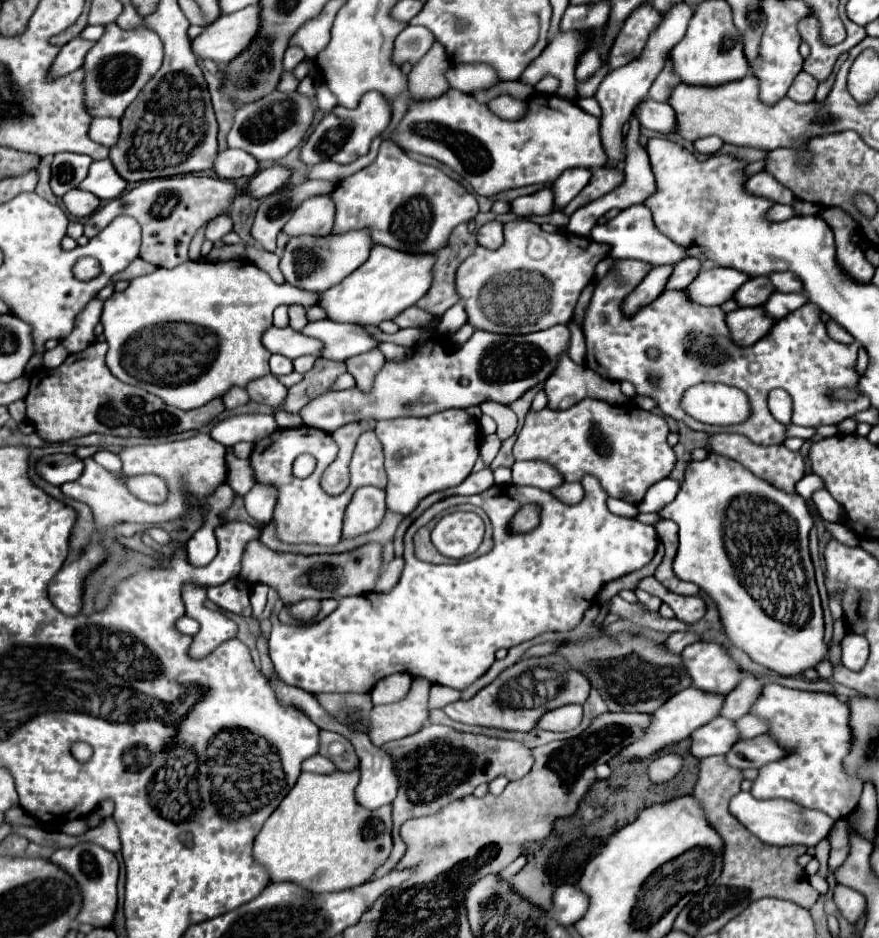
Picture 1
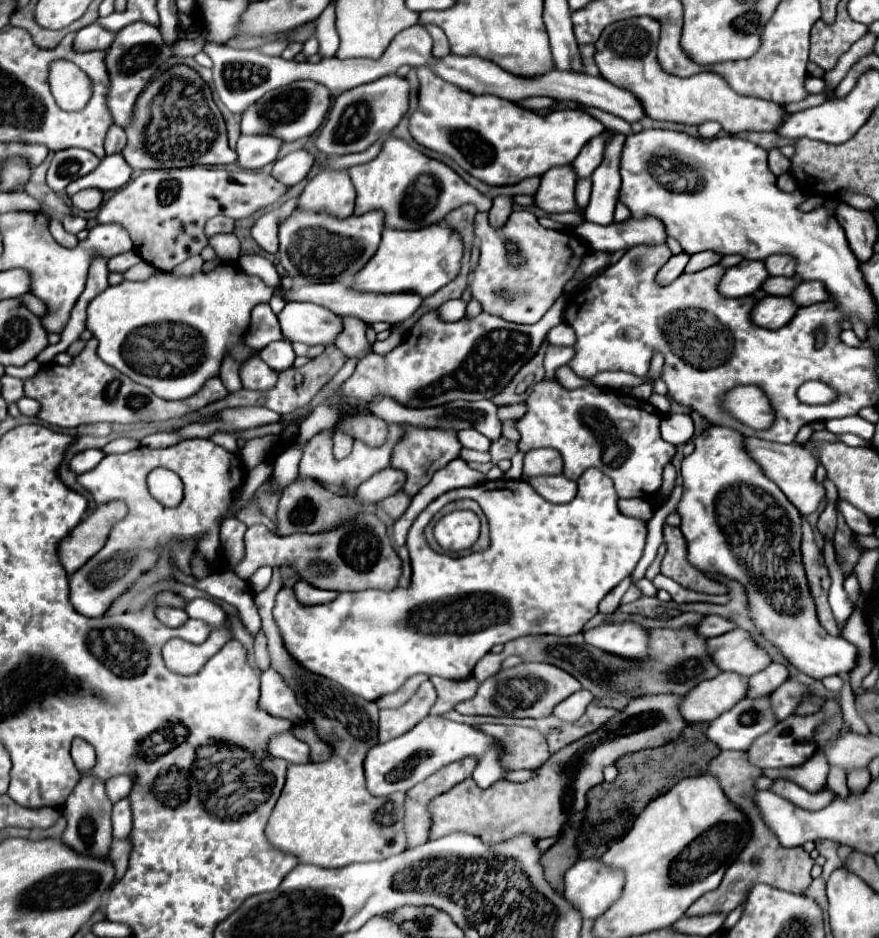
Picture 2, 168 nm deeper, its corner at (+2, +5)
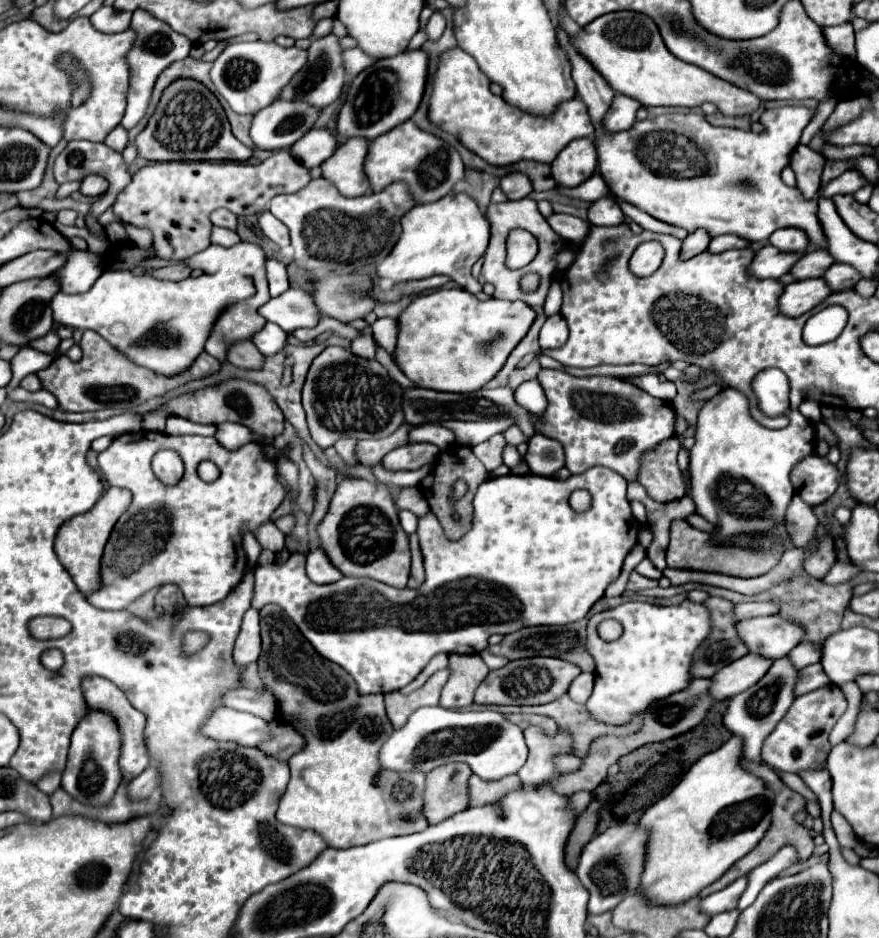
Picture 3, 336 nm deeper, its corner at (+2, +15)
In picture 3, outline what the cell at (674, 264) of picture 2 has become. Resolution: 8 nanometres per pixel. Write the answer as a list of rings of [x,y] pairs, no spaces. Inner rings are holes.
[[[703,228],[697,230],[697,232],[693,232],[693,234],[689,234],[689,236],[683,240],[681,256],[683,256],[683,258],[693,258],[693,256],[705,252],[707,246],[709,246],[709,240],[711,240],[711,236],[709,236],[707,232],[703,232]]]

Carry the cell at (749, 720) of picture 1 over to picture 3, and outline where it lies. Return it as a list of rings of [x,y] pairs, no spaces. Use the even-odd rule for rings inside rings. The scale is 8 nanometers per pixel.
[[[813,664],[813,666],[805,666],[803,670],[799,670],[799,680],[797,680],[797,688],[795,694],[805,694],[809,690],[817,690],[821,686],[827,686],[829,678],[823,674],[821,664]]]

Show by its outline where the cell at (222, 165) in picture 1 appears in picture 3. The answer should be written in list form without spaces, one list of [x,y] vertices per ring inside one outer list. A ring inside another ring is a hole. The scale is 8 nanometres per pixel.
[[[275,100],[253,116],[251,138],[261,150],[291,148],[317,122],[321,108],[301,104],[299,100]]]

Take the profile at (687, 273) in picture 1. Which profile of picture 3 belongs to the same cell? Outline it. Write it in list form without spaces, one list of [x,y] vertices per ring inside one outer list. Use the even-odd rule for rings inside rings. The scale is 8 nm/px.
[[[717,236],[709,244],[709,252],[725,252],[731,248],[747,248],[749,240],[741,240],[739,236]]]

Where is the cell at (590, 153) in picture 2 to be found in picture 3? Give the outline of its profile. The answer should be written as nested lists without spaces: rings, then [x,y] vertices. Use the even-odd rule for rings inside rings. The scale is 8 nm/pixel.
[[[615,94],[615,100],[603,120],[603,126],[609,128],[611,132],[619,132],[619,130],[627,130],[633,126],[635,122],[635,114],[641,108],[641,104],[637,104],[637,100],[625,96],[625,94]]]

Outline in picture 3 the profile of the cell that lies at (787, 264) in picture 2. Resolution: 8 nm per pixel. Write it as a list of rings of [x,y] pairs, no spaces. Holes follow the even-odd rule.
[[[783,228],[773,232],[769,242],[781,252],[803,252],[809,246],[809,238],[799,228]]]

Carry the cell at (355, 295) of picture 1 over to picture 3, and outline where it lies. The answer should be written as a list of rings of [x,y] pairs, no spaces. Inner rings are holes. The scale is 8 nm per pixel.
[[[451,192],[449,196],[435,200],[433,204],[417,204],[401,218],[401,226],[401,240],[395,244],[385,262],[377,268],[377,274],[385,274],[379,278],[407,282],[445,274],[473,294],[479,294],[483,290],[483,286],[471,276],[473,264],[483,256],[489,242],[489,220],[479,210],[477,200],[473,200],[469,194]]]

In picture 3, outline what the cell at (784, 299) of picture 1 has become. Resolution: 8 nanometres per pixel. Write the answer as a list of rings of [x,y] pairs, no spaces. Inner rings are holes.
[[[835,262],[827,272],[825,272],[825,282],[829,284],[829,288],[833,288],[833,292],[843,292],[843,290],[851,290],[855,288],[855,284],[861,280],[861,274],[849,266],[849,264],[839,264]]]

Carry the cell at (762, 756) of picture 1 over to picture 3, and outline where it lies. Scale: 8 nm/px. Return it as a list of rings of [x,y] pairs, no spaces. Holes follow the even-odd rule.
[[[827,684],[803,696],[797,696],[793,706],[785,714],[785,718],[777,724],[777,728],[763,742],[763,752],[761,752],[763,760],[773,768],[781,772],[791,772],[791,774],[799,774],[803,770],[825,768],[827,756],[831,752],[829,732],[833,730],[833,726],[837,724],[837,720],[841,718],[845,710],[847,710],[847,700],[843,692],[833,684]]]

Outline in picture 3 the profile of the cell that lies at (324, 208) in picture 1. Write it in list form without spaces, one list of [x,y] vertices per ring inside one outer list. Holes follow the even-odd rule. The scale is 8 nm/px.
[[[349,138],[329,160],[321,164],[323,178],[331,180],[343,196],[363,196],[371,190],[363,172],[367,148],[369,142],[365,138]]]

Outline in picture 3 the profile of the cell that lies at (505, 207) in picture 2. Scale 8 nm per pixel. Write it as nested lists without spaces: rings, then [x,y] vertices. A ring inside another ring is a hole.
[[[511,172],[501,178],[501,190],[509,196],[509,200],[521,200],[533,192],[533,186],[525,174]]]

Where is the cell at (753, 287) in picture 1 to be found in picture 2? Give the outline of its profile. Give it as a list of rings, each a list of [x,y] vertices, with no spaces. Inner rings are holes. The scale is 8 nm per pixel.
[[[777,276],[777,278],[767,278],[761,284],[761,290],[769,296],[787,296],[793,288],[797,286],[795,278],[785,278],[785,276]]]

